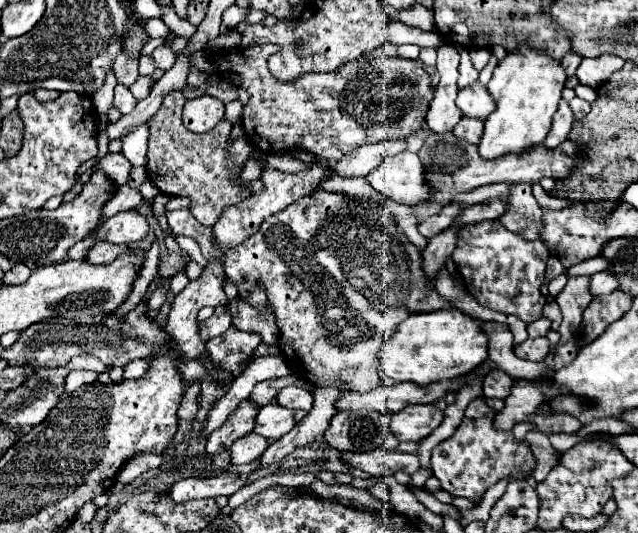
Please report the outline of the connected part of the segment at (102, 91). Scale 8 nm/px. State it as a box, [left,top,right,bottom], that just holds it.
[93,70,117,114]

